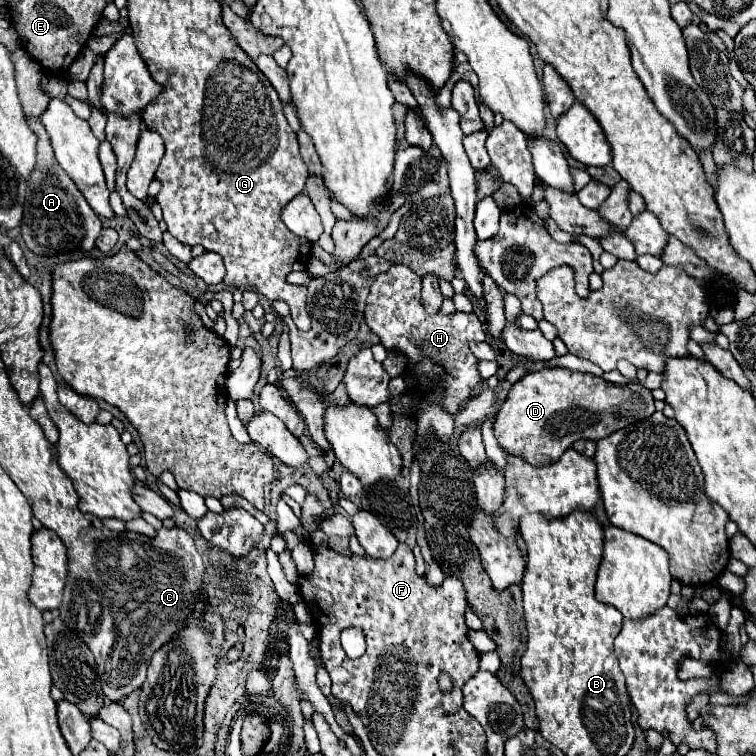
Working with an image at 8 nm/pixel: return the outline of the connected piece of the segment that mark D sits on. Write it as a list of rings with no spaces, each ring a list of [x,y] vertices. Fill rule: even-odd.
[[[544,367],[516,381],[492,423],[494,437],[506,455],[520,457],[532,467],[556,463],[578,439],[604,439],[654,413],[650,389],[638,383],[614,385],[590,373]]]

